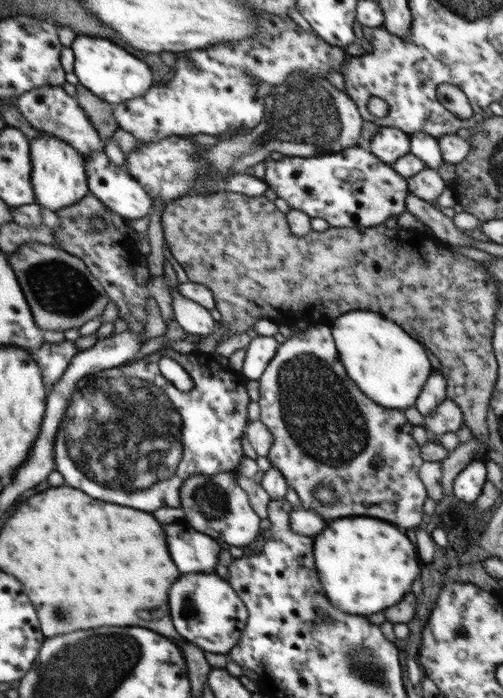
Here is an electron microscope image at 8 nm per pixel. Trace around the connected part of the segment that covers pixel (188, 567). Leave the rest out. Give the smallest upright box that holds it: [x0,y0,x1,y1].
[164,520,222,572]

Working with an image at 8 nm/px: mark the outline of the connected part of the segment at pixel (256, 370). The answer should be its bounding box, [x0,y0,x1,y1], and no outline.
[241,335,280,381]

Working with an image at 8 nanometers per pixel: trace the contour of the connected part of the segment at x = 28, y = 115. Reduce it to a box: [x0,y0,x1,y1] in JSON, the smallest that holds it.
[17,86,107,156]

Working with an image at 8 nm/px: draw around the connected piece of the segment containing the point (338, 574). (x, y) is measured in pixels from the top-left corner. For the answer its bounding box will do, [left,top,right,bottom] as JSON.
[313,518,422,616]

